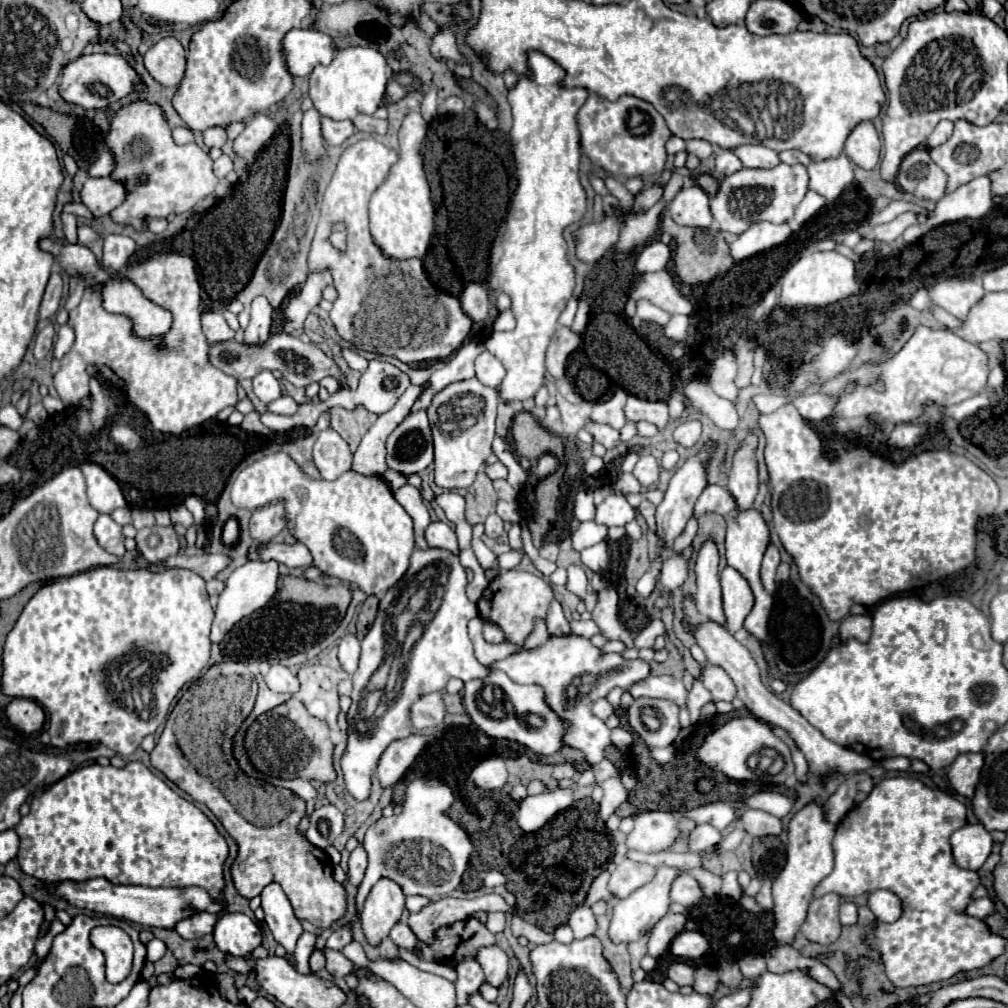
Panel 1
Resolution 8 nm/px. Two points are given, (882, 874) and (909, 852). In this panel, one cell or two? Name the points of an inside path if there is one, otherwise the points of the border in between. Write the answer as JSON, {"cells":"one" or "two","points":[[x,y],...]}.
{"cells":"one","points":[[885,874]]}

